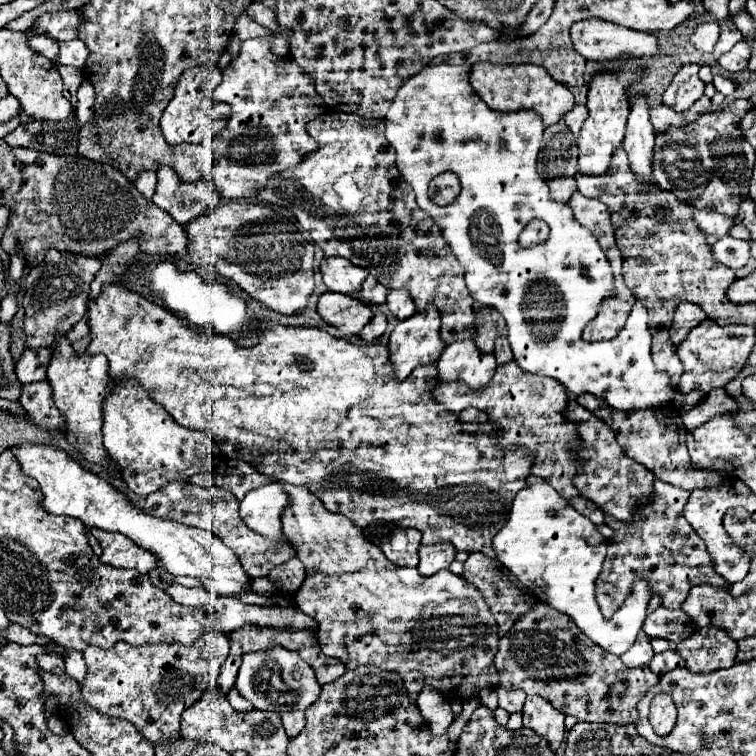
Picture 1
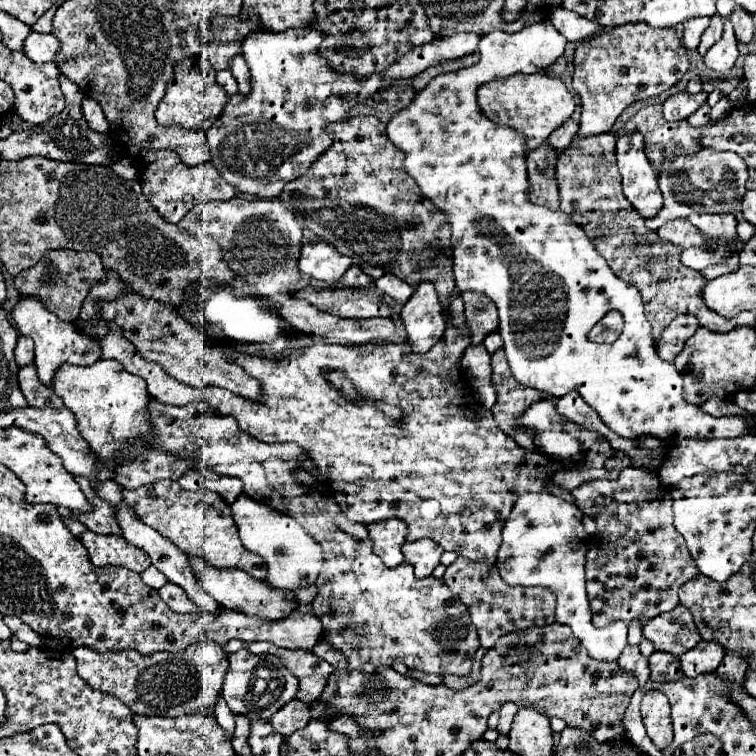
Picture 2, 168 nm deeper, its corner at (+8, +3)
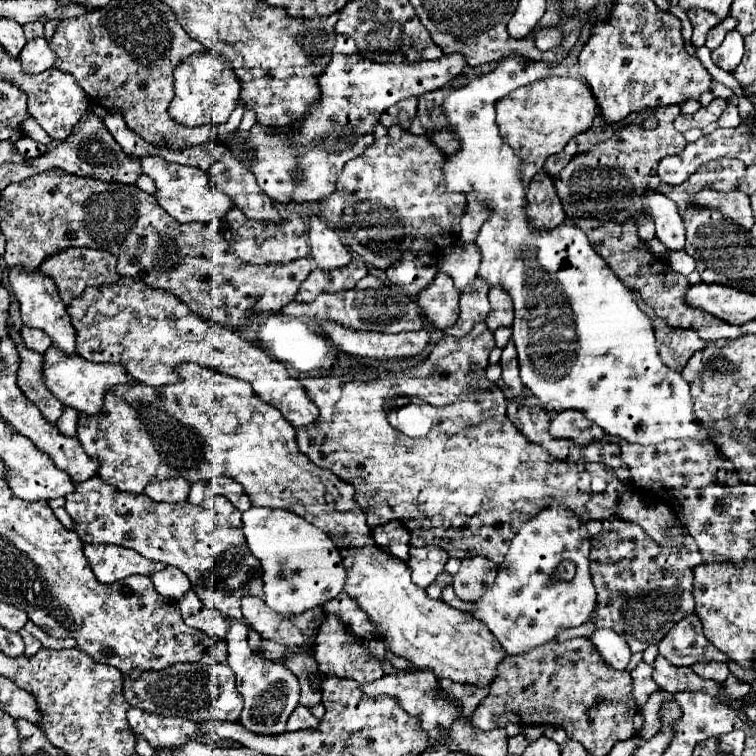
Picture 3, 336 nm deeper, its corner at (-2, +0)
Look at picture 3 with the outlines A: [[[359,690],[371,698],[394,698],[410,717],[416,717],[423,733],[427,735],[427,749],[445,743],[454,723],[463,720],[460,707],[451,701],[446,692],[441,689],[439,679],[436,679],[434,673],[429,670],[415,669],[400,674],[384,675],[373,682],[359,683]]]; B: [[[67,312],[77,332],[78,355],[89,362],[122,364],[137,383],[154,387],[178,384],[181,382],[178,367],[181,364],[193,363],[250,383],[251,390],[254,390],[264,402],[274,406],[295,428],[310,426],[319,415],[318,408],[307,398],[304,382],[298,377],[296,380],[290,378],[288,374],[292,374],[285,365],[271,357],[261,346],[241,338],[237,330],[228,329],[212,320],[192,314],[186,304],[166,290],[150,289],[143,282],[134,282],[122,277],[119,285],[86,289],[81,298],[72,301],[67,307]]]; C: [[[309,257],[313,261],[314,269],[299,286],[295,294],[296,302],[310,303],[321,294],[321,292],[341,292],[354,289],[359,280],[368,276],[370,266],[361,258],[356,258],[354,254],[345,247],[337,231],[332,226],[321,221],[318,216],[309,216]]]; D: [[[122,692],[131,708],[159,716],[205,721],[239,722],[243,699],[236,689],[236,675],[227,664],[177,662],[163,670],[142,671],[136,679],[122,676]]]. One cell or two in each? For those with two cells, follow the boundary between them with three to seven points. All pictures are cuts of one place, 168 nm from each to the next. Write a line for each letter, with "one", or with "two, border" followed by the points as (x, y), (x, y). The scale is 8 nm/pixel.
A: one
B: one
C: two, border (354, 256), (348, 264), (341, 268), (314, 268)
D: one

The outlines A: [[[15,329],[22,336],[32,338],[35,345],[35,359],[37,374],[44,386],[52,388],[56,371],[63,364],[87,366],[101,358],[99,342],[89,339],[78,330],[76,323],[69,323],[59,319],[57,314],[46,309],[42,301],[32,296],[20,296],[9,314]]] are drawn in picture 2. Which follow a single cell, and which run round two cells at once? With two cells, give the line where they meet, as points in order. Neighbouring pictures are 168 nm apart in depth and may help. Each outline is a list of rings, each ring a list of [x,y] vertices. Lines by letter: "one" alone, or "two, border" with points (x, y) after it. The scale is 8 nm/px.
A: one

